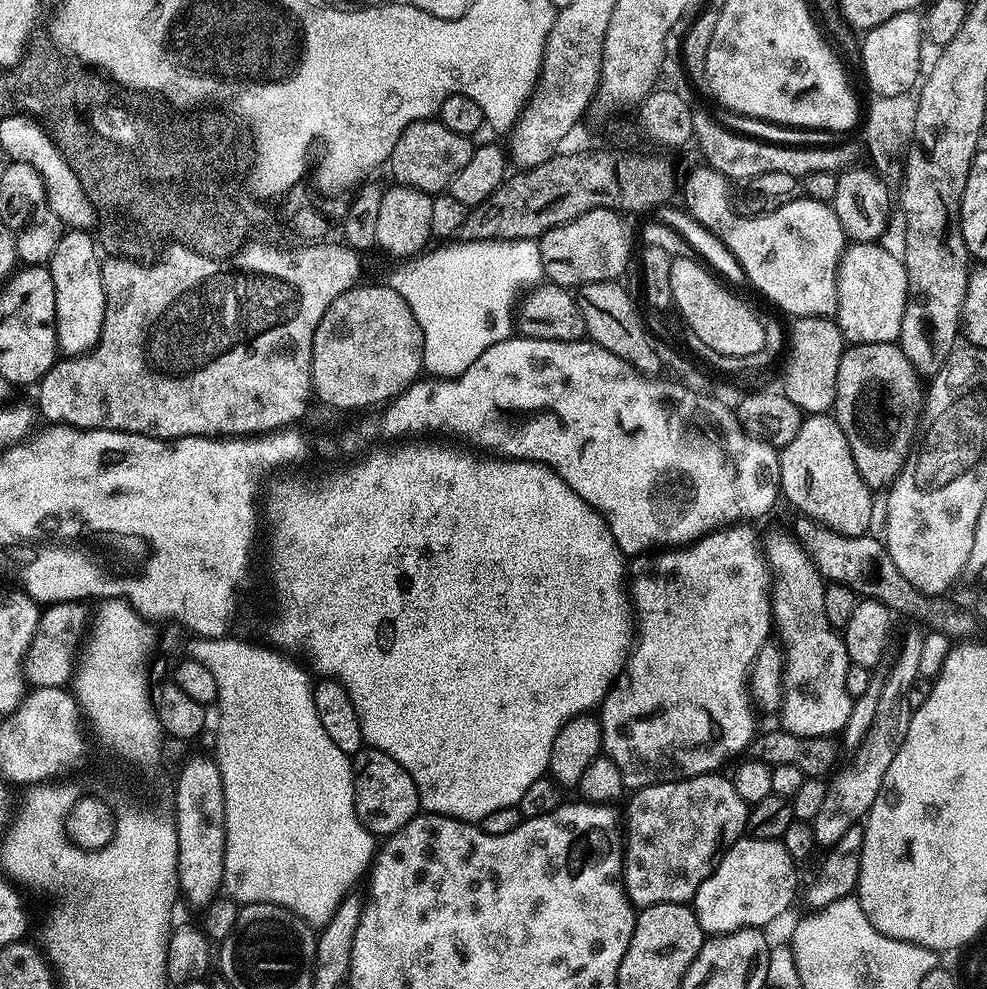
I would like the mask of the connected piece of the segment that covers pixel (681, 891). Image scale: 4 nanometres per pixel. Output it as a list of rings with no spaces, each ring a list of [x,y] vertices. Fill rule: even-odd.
[[[707,772],[689,780],[671,780],[637,788],[627,797],[628,813],[622,816],[624,834],[624,889],[637,909],[652,904],[688,904],[695,901],[698,886],[712,872],[725,846],[731,846],[745,835],[749,805],[734,790],[727,775]]]

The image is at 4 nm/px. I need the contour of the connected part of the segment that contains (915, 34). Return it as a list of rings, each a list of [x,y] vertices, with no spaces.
[[[919,11],[894,14],[894,18],[882,22],[882,26],[874,26],[863,33],[862,40],[864,45],[860,48],[860,60],[864,63],[864,80],[870,93],[896,95],[917,87],[922,76],[920,47],[926,44],[924,22]]]

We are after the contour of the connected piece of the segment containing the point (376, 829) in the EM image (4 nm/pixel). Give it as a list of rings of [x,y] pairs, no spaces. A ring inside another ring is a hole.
[[[367,746],[351,757],[352,781],[354,782],[354,810],[358,814],[358,822],[366,826],[366,830],[377,838],[393,836],[406,822],[421,815],[422,798],[418,794],[418,786],[414,786],[414,778],[406,774],[406,770],[390,754],[377,748]]]

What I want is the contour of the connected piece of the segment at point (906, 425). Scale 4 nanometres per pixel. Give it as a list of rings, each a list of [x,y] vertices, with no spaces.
[[[870,342],[869,344],[848,344],[845,347],[842,358],[838,362],[834,415],[842,434],[846,434],[850,454],[854,454],[854,466],[858,466],[858,474],[864,479],[868,488],[887,489],[902,470],[918,436],[925,395],[921,379],[910,366],[906,356],[902,354],[899,343]]]

